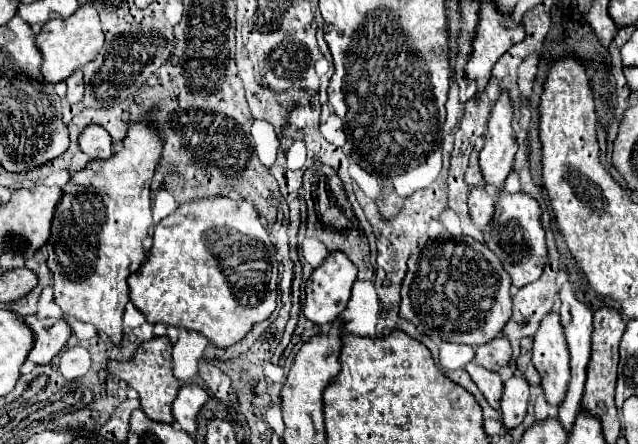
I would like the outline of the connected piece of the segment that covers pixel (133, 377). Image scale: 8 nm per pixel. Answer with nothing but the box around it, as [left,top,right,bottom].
[107,337,181,423]

